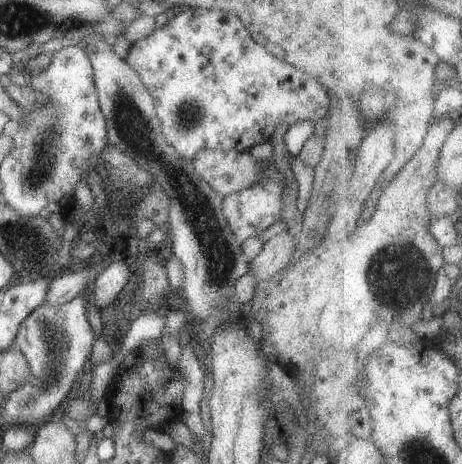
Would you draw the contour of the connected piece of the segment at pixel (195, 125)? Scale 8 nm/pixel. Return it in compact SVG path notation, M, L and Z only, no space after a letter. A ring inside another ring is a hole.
M190 8L176 14L174 18L170 18L164 28L159 27L152 35L132 44L125 62L139 74L143 84L148 88L149 94L155 103L155 114L159 119L162 135L169 143L169 146L172 146L172 149L175 149L175 152L182 159L193 161L196 154L206 148L211 150L222 149L224 151L233 149L240 153L250 151L254 146L270 140L270 136L276 126L283 122L294 125L299 121L308 120L316 124L316 122L322 122L322 118L326 118L331 114L331 107L329 106L330 94L324 89L324 86L321 86L312 76L286 63L284 59L280 60L268 51L266 52L265 48L256 44L250 35L244 24L240 21L240 18L237 18L233 13L217 9Z

